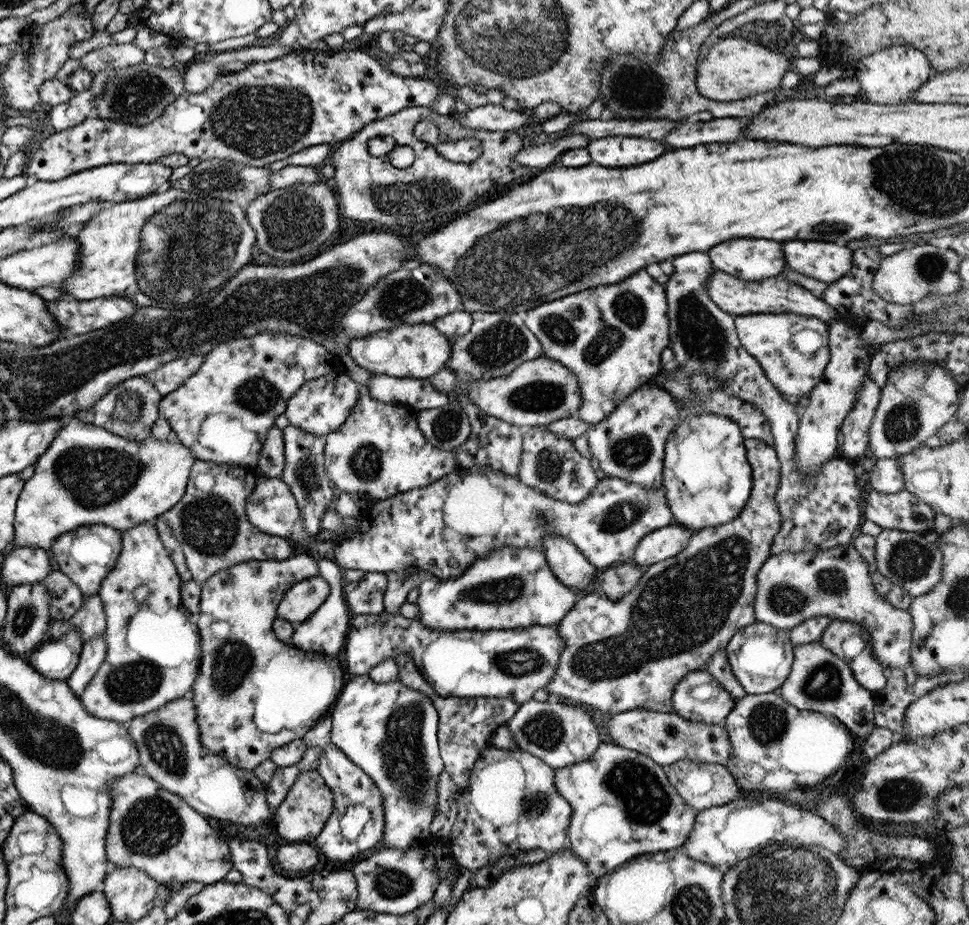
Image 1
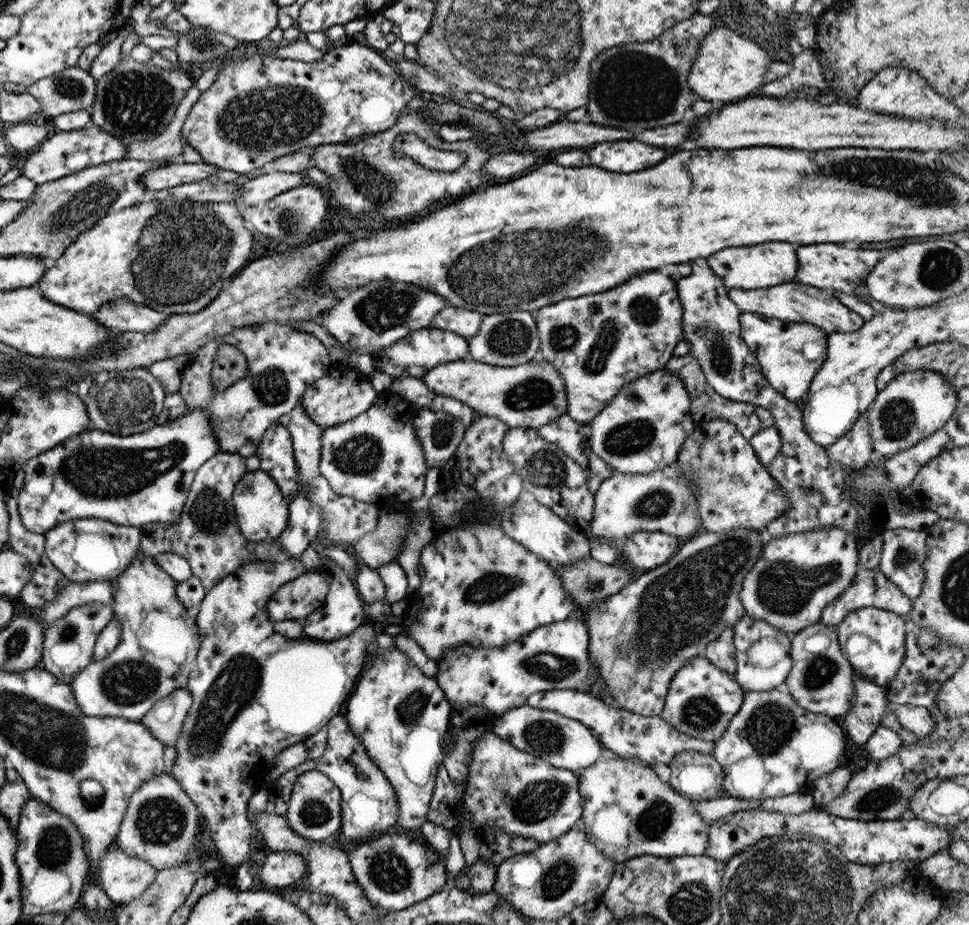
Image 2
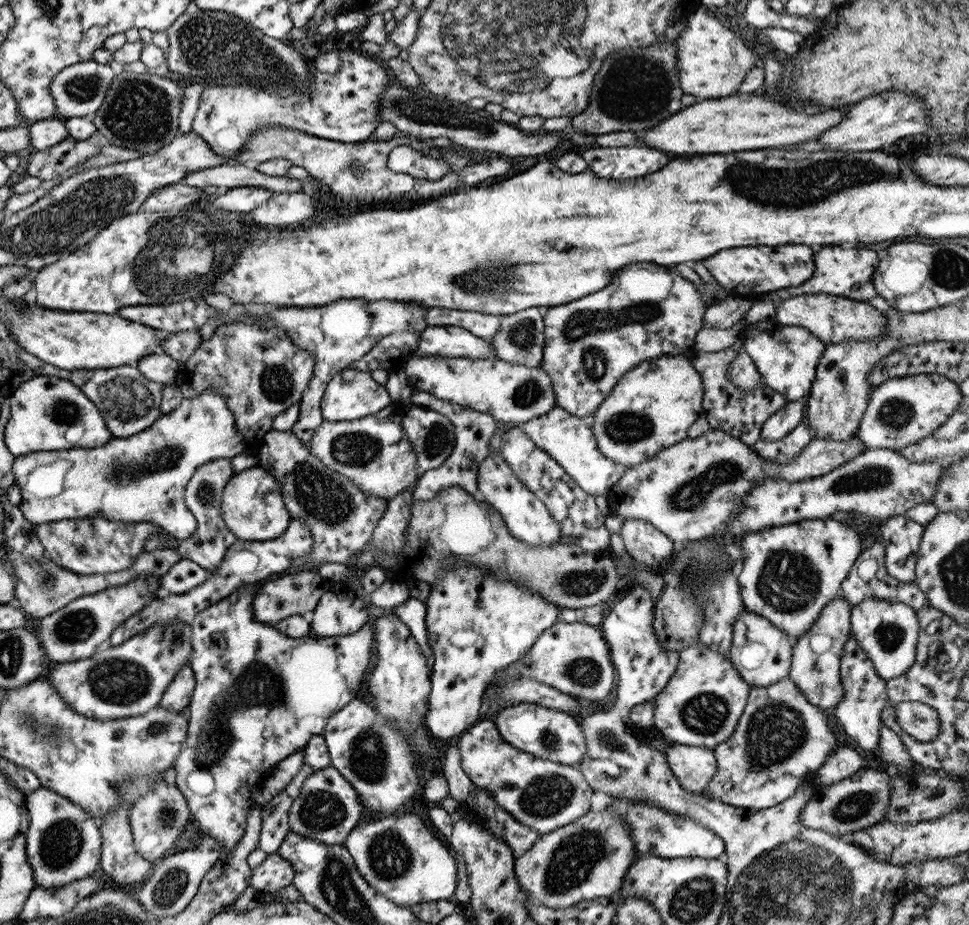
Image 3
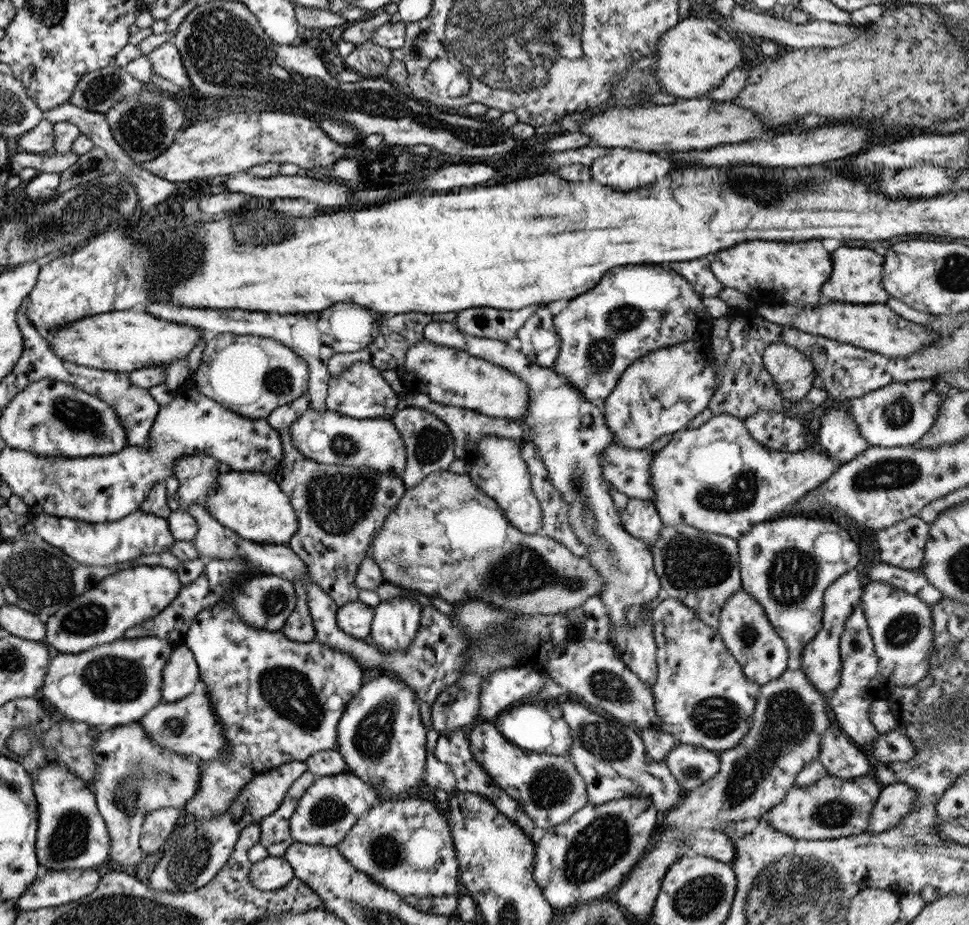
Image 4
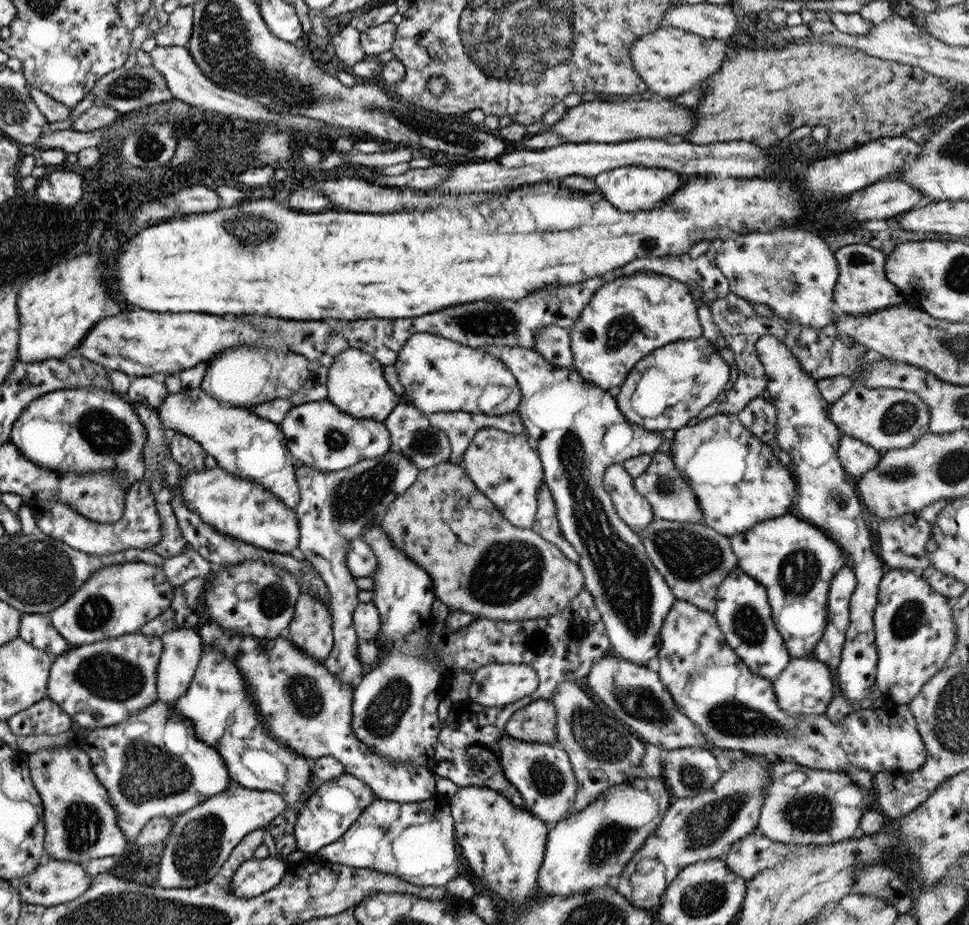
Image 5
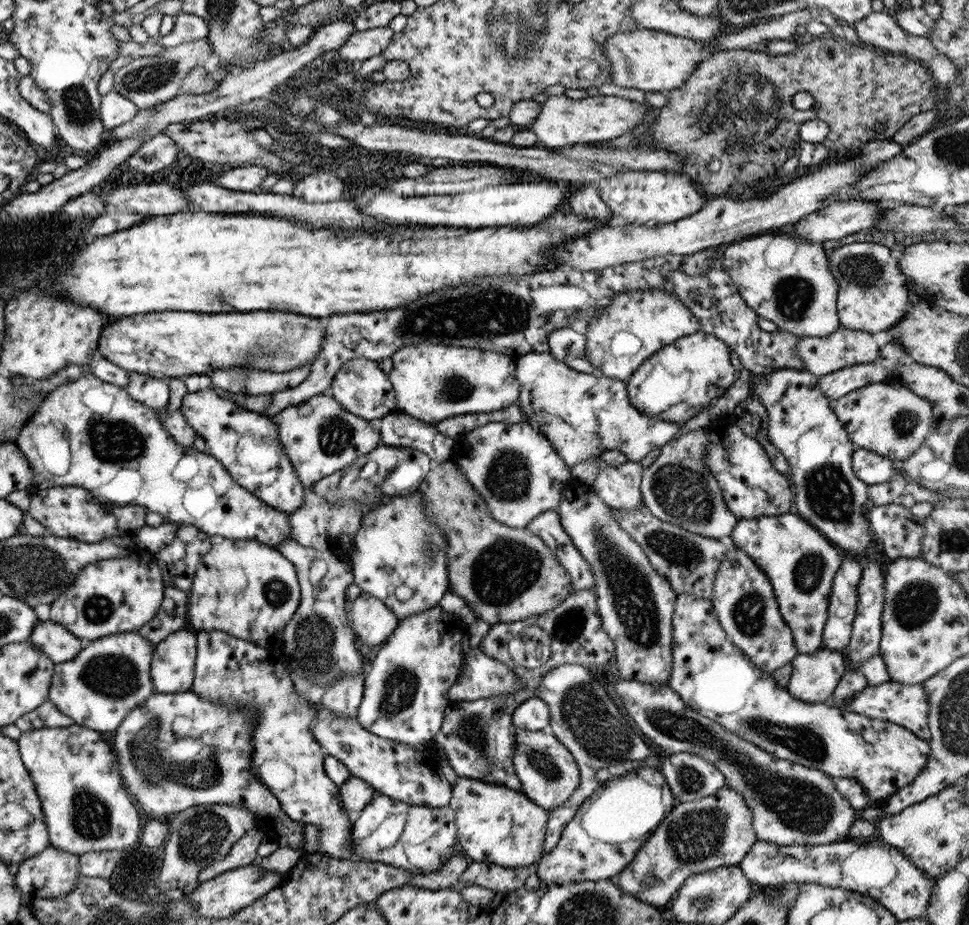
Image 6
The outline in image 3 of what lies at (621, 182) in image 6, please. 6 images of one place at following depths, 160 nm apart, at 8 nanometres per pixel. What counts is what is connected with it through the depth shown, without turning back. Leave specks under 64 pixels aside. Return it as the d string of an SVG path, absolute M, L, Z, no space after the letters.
M645 145L603 148L590 146L580 150L579 154L586 162L587 170L591 171L596 177L608 181L634 179L637 176L642 177L646 174L651 174L651 172L657 172L659 168L665 166L671 159L671 155Z

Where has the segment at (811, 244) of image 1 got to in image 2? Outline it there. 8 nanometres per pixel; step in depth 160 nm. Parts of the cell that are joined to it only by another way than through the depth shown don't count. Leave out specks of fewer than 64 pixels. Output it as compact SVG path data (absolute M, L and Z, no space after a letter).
M827 243L826 245L796 246L796 257L798 269L793 280L807 286L821 290L838 290L845 294L852 294L854 286L864 280L871 272L875 263L880 259L882 253L879 250L849 250L841 245Z

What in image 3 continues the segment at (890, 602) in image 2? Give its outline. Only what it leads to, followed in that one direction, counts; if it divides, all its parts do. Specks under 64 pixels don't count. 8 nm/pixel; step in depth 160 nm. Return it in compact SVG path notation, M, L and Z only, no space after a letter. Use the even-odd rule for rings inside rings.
M877 542L871 544L871 546L869 545L867 550L863 550L863 552L857 555L848 576L841 583L839 593L842 594L842 597L850 606L859 604L865 598L878 598L879 600L886 600L887 602L905 602L907 606L910 606L915 611L926 604L925 595L918 589L917 585L913 582L899 582L887 574L885 565L883 565L883 546L877 544ZM867 558L873 558L877 562L877 569L869 573L863 573L860 571L861 565L859 565L859 562L863 562Z

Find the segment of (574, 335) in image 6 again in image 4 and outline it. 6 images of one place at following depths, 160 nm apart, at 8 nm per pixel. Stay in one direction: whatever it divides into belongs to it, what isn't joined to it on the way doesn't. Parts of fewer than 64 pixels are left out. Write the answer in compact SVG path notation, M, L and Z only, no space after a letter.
M547 307L534 310L517 329L516 338L520 344L518 351L527 360L552 368L560 340Z

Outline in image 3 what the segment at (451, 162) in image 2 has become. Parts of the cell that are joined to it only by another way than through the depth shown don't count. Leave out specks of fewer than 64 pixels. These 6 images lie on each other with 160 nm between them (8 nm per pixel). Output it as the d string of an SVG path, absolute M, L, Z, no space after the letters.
M399 145L388 152L386 167L413 178L437 180L450 171L450 162L427 157L410 146Z

